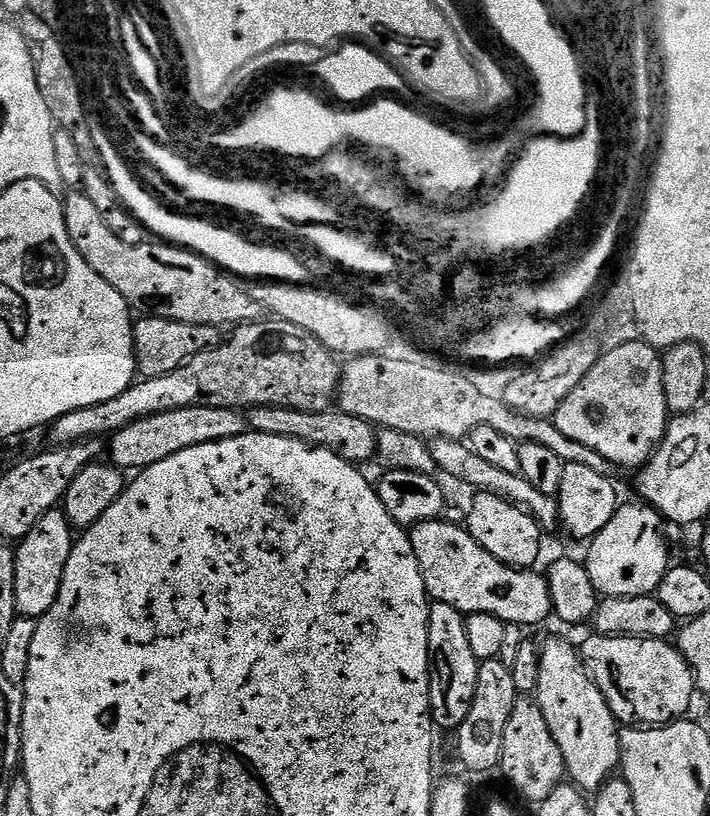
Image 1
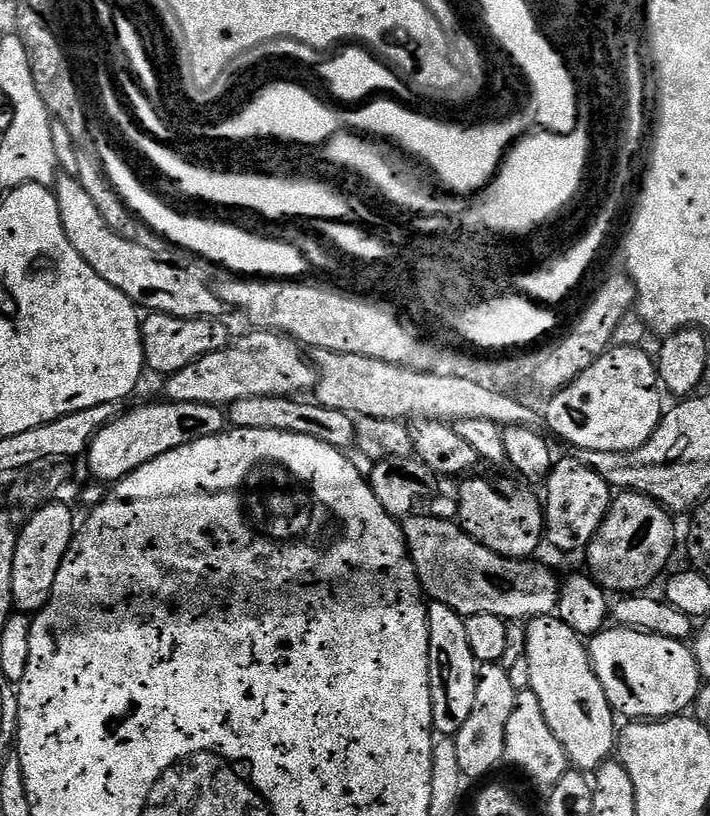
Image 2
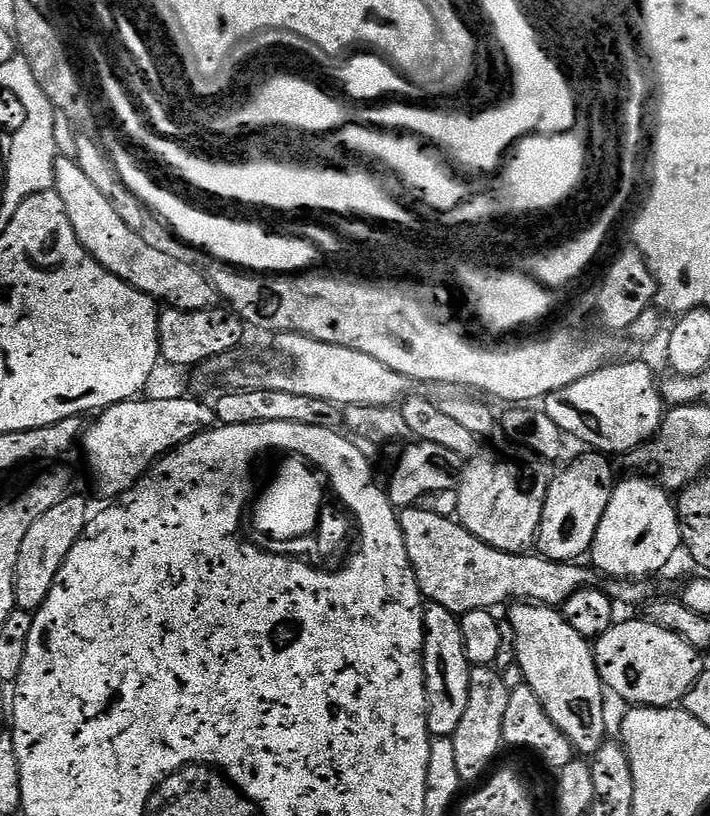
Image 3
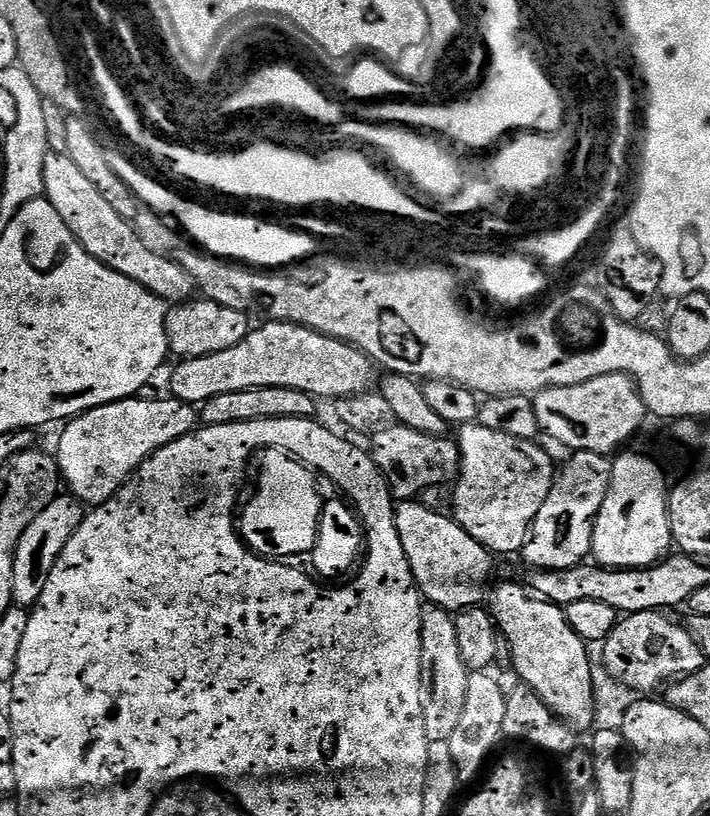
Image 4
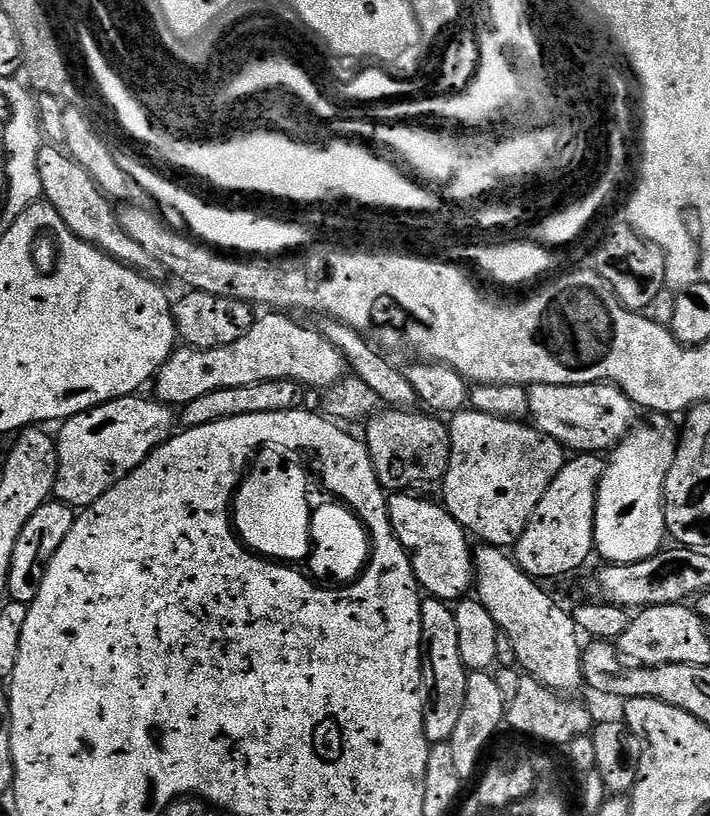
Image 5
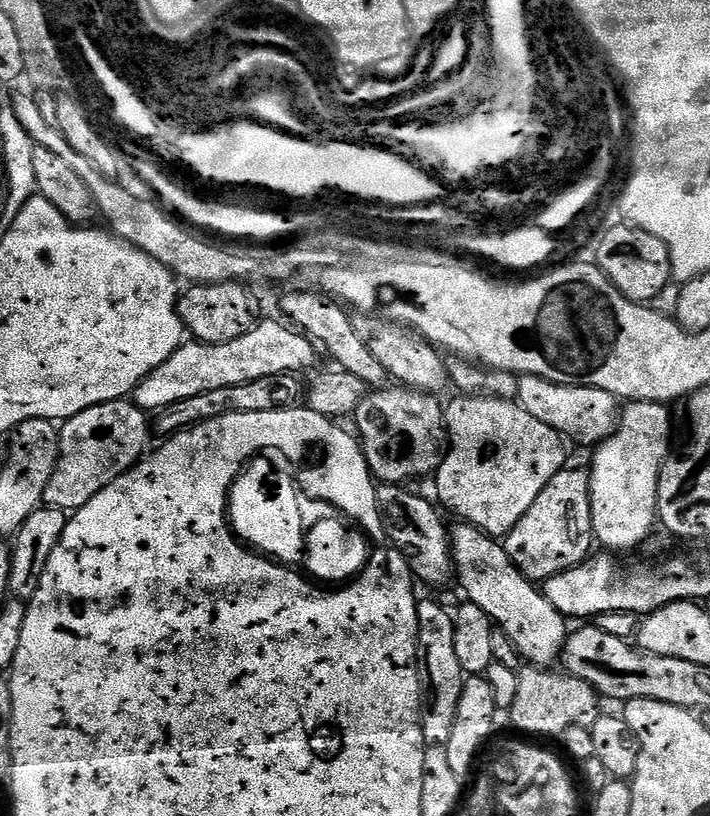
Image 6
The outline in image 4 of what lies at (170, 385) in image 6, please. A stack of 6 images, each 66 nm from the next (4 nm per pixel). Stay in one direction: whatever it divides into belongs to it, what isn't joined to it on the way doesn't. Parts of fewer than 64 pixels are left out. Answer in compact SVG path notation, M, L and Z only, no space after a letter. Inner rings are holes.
M273 320L261 325L261 328L253 327L248 336L242 338L238 346L230 346L230 350L180 360L172 372L171 395L185 404L199 406L214 398L214 394L254 390L254 386L286 386L317 398L353 396L355 392L366 392L373 387L373 361L359 348L332 336L323 336L312 328L303 328L301 324L283 324Z

